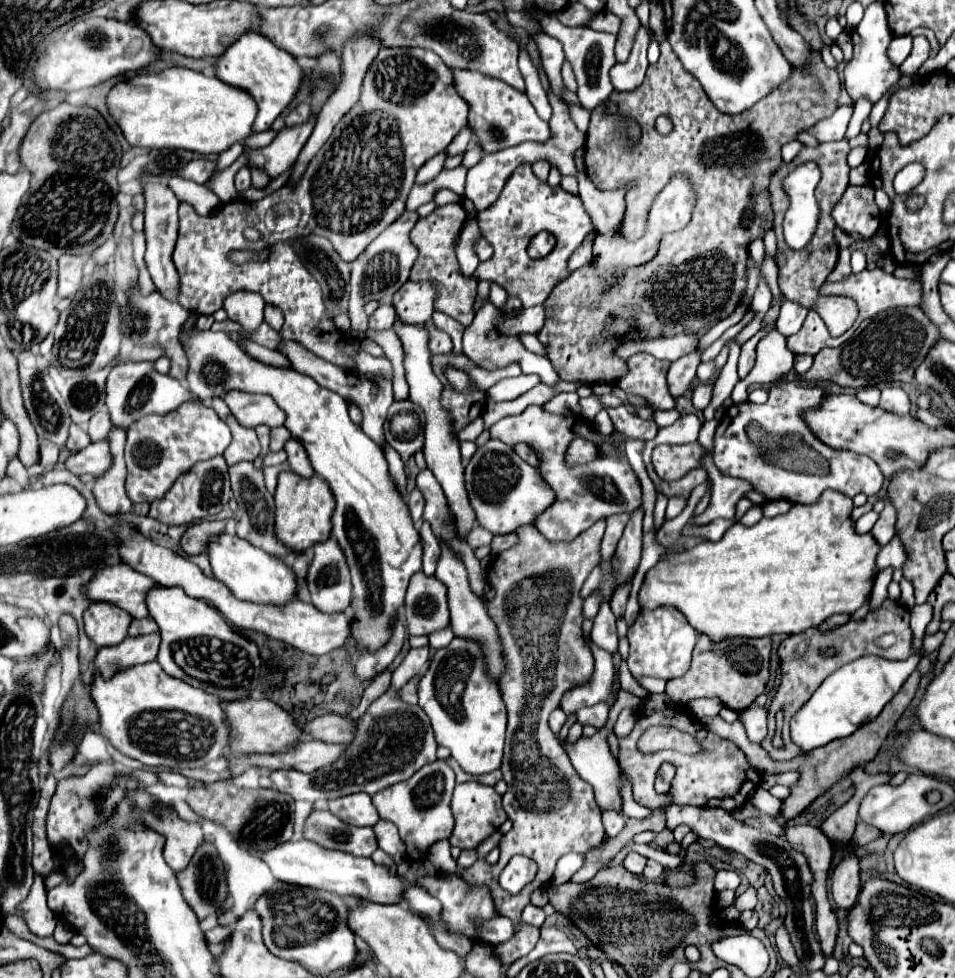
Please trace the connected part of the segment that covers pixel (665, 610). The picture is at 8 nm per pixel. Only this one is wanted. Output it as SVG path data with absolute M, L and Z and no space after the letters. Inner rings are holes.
M661 607L653 611L641 609L635 623L627 631L627 639L631 645L627 665L633 677L656 677L669 681L673 677L681 677L689 669L691 653L697 643L697 631L673 607Z

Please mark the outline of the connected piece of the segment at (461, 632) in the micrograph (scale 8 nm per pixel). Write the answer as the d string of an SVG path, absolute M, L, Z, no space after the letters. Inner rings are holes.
M441 541L439 545L441 545L441 559L437 563L435 577L447 585L453 633L457 637L469 637L469 639L481 641L481 645L485 649L485 655L487 655L487 673L493 679L499 679L501 673L503 673L505 661L503 661L503 647L499 643L495 623L489 619L487 609L485 609L485 603L471 591L471 587L469 587L469 575L467 575L467 569L465 569L465 563L461 561L461 557L457 557L457 553L453 553L453 547L447 541Z

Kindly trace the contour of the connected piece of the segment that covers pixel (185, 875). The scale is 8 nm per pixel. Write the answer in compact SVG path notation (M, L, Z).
M203 841L203 845L197 847L197 853L193 855L193 861L187 865L187 869L177 873L177 881L183 891L183 899L195 911L199 921L203 921L209 915L221 913L229 891L227 891L227 879L225 879L225 865L223 865L217 849L213 847L213 843Z

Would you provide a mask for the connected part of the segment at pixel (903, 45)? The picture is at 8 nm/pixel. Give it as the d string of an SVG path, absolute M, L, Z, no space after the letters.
M911 35L895 37L887 49L887 55L895 65L901 65L909 53L911 53Z

